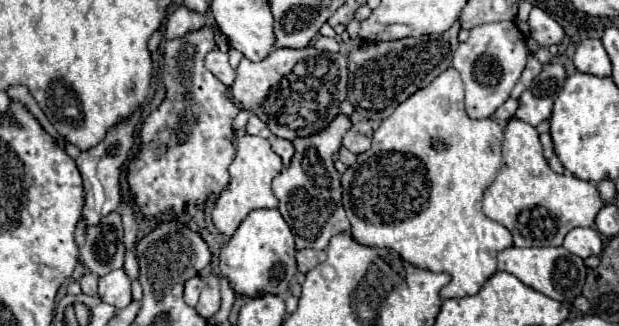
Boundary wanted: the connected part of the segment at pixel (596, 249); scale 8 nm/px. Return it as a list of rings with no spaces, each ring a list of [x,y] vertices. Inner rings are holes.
[[[574,228],[566,234],[564,248],[574,252],[580,258],[600,256],[602,254],[602,238],[594,228]]]

